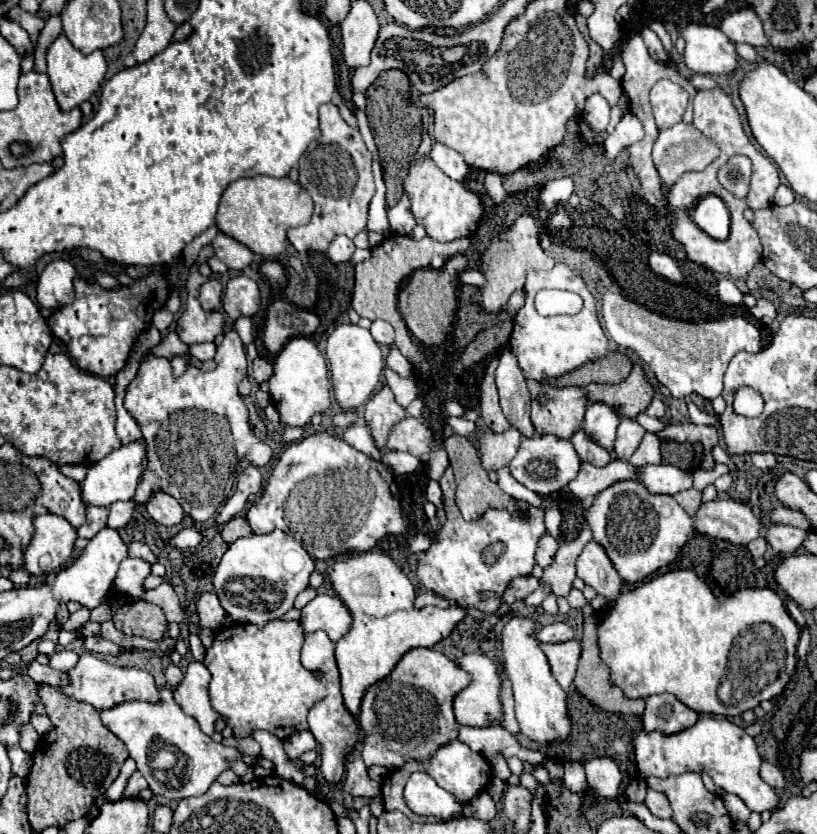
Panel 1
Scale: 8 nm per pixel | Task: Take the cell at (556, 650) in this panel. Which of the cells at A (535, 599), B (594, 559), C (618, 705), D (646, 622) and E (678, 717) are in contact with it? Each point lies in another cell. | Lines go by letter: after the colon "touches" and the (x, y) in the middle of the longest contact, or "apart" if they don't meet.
A: apart
B: apart
C: touches (577, 666)
D: apart
E: apart

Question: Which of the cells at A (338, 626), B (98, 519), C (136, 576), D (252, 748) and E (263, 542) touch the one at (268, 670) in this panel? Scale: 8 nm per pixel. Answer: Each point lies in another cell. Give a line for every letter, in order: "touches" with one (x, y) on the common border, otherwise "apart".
A: touches (301, 627)
B: apart
C: apart
D: touches (240, 738)
E: touches (255, 624)

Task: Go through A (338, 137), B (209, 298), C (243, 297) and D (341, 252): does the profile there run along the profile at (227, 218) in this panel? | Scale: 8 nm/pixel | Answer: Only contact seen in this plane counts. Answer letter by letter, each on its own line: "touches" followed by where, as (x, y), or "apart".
A: touches (311, 212)
B: apart
C: apart
D: apart

